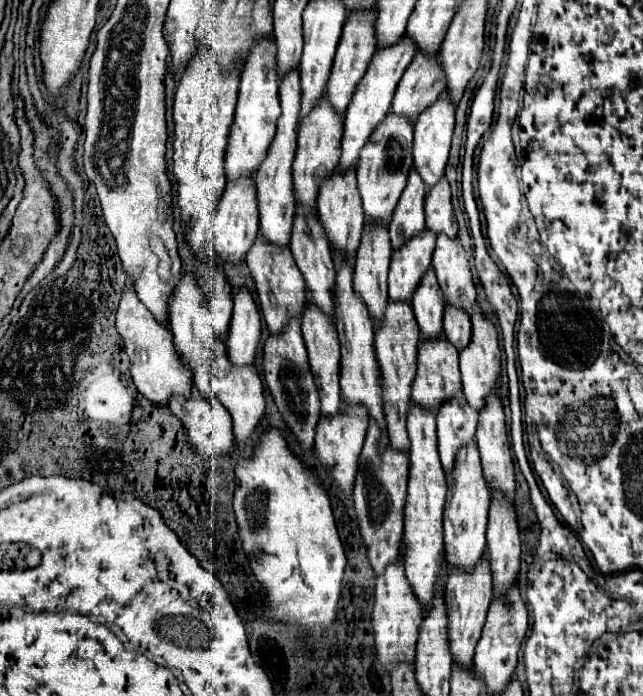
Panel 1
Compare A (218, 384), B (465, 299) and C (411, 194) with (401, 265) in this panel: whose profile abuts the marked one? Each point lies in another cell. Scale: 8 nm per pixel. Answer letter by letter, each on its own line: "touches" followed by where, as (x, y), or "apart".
A: apart
B: touches (433, 250)
C: touches (409, 240)

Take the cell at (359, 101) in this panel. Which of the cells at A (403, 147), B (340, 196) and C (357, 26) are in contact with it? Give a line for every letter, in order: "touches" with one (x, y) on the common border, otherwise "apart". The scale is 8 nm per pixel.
A: touches (369, 138)
B: touches (345, 171)
C: touches (359, 81)

